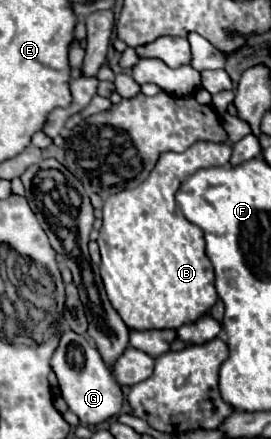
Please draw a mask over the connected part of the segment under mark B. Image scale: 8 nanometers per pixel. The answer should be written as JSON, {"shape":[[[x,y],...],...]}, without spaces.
{"shape":[[[197,141],[183,153],[163,153],[151,171],[151,175],[135,189],[125,189],[105,199],[103,203],[103,227],[99,229],[101,247],[101,279],[107,297],[115,311],[121,315],[125,325],[133,331],[149,329],[179,329],[181,325],[197,321],[205,315],[217,301],[215,291],[215,271],[205,253],[203,231],[185,219],[181,213],[175,193],[181,189],[189,175],[195,175],[205,167],[225,167],[229,165],[231,145]]]}

